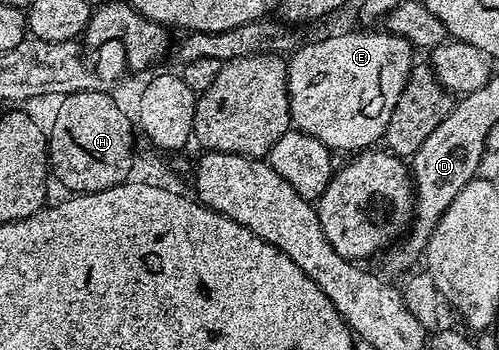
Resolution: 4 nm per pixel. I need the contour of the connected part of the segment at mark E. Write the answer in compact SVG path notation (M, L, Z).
M362 29L366 31L342 31L339 35L330 35L327 39L318 39L315 43L303 42L289 56L288 66L286 69L286 80L288 81L288 93L290 94L290 122L297 130L308 133L312 137L319 139L324 146L330 148L331 152L350 151L346 153L357 153L375 146L374 143L383 138L386 133L386 126L392 117L392 109L396 109L396 101L400 101L400 93L404 93L404 85L410 76L411 67L415 66L416 55L415 48L411 47L409 41L399 35L391 35L385 29Z

